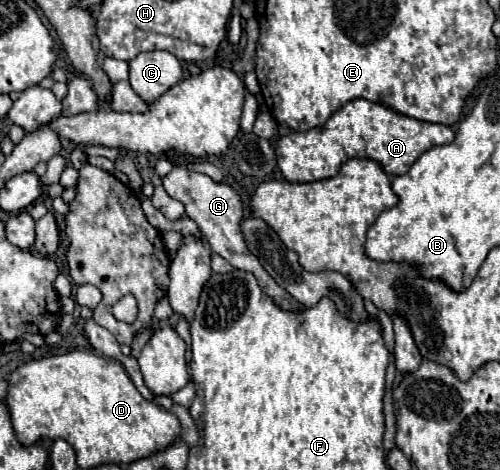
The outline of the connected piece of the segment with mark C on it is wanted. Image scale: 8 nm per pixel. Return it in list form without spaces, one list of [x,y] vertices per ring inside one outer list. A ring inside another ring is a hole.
[[[169,51],[139,53],[135,59],[129,61],[131,87],[149,105],[155,103],[167,89],[177,85],[181,77],[181,61]]]

